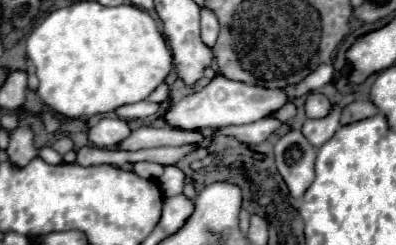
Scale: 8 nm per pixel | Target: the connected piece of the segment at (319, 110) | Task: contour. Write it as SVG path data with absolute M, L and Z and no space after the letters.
M313 94L305 102L305 112L307 112L307 118L319 120L319 118L325 118L327 114L331 114L331 104L329 104L329 100L325 96Z

